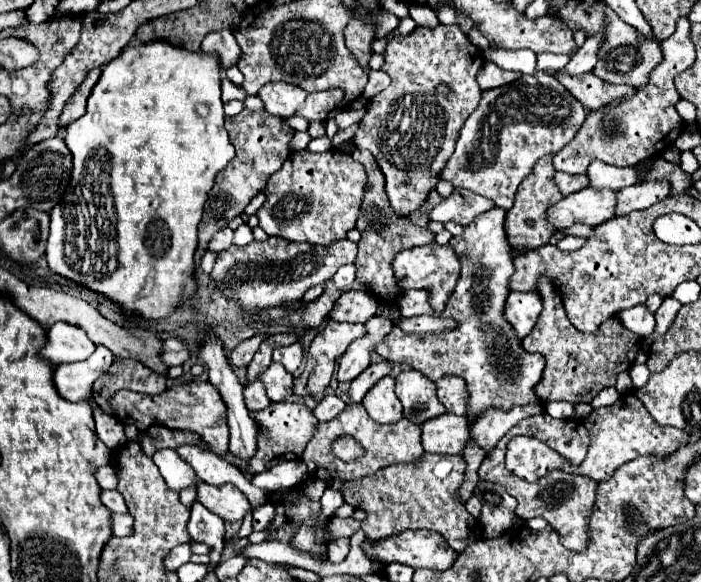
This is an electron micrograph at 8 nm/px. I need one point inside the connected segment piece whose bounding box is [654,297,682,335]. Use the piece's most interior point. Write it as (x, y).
(665, 315)

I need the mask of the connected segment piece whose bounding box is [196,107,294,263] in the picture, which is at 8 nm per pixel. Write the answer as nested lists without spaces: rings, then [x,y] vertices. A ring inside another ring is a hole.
[[[246,107],[234,117],[224,117],[224,125],[236,149],[236,157],[228,163],[226,169],[222,169],[216,175],[214,187],[208,193],[204,215],[198,225],[200,247],[196,253],[196,263],[200,263],[200,257],[206,251],[210,237],[218,229],[224,229],[230,219],[234,219],[236,215],[242,215],[244,207],[264,189],[270,175],[282,167],[282,163],[290,155],[290,141],[294,137],[294,129],[286,123],[286,119],[268,115],[266,111],[250,111]]]

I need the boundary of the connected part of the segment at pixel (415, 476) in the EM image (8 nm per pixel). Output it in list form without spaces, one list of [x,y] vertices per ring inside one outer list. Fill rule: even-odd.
[[[424,453],[418,461],[394,463],[394,465],[382,467],[374,475],[368,475],[362,479],[354,479],[354,481],[328,479],[326,483],[330,489],[340,491],[342,499],[348,505],[352,505],[354,509],[362,509],[366,513],[366,517],[362,519],[362,531],[366,533],[368,539],[376,539],[376,541],[386,539],[386,537],[398,535],[406,529],[430,529],[430,531],[440,533],[446,539],[446,543],[450,543],[450,547],[454,551],[462,551],[480,539],[480,523],[456,499],[456,489],[462,485],[462,479],[464,479],[464,461],[460,455],[442,457],[442,455]]]

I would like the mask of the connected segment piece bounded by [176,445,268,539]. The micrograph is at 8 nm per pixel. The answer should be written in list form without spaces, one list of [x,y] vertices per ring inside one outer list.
[[[180,445],[176,449],[178,455],[190,455],[190,467],[194,469],[194,473],[204,479],[206,483],[210,485],[222,485],[222,483],[234,483],[244,495],[246,499],[250,501],[250,511],[248,515],[244,517],[244,523],[240,527],[240,533],[238,537],[244,539],[252,533],[252,511],[260,505],[266,505],[268,503],[268,493],[264,489],[258,489],[250,483],[250,479],[234,465],[230,465],[226,459],[210,453],[210,451],[204,451],[196,445]]]

